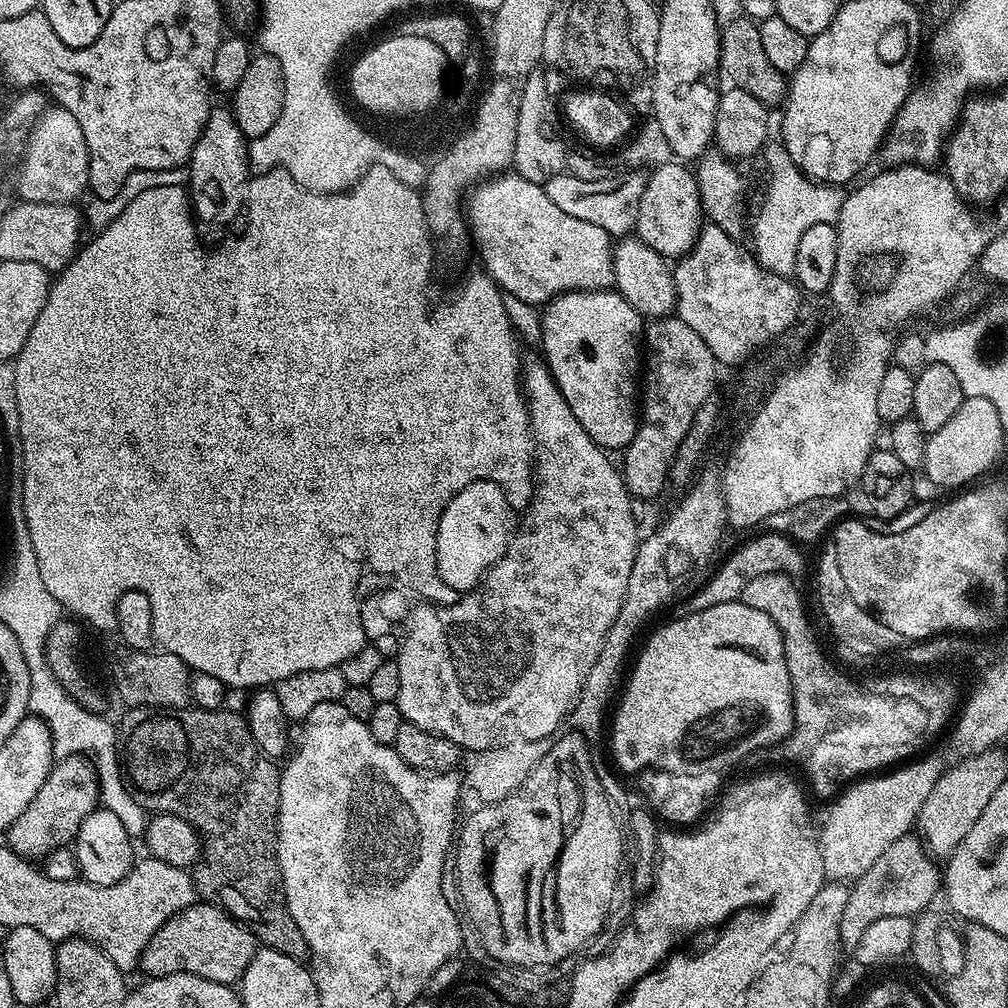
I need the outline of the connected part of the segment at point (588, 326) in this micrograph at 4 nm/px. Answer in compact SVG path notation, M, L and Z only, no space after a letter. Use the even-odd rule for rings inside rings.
M615 290L566 292L563 296L557 296L555 300L551 301L543 309L543 312L544 317L540 320L540 340L544 343L542 359L552 372L552 377L556 379L556 385L562 390L562 398L566 398L570 410L574 410L574 418L578 418L578 422L582 422L586 434L590 434L592 441L599 444L601 448L605 450L613 450L612 448L623 450L627 448L638 427L638 373L642 368L642 337L646 327L645 317L640 316L638 310L634 310L634 306L630 306L630 302L626 302L626 298L622 298L620 293Z

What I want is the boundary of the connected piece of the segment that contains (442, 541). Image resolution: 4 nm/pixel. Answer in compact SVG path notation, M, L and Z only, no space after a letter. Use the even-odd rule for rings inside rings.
M479 479L451 499L439 519L435 542L435 565L445 584L458 594L473 591L479 585L483 574L504 556L512 534L510 515L506 490L499 481Z

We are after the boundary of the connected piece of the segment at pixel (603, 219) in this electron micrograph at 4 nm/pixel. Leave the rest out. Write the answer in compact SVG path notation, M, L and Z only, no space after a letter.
M624 170L598 182L582 182L582 178L561 174L544 181L542 187L546 198L550 198L562 214L582 218L582 222L594 222L594 226L602 226L609 236L624 238L635 229L638 202L642 198L642 190L648 185L648 177L649 173L644 170Z

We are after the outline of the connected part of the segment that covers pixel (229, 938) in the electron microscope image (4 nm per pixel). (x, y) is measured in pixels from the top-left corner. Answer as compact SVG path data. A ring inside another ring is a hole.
M197 902L188 908L183 908L178 914L174 914L153 934L150 942L144 948L144 952L140 955L139 967L145 968L149 977L189 972L219 984L232 986L243 977L246 966L250 966L250 962L256 957L257 951L258 941L256 937L241 921L232 919L223 908L215 903Z

